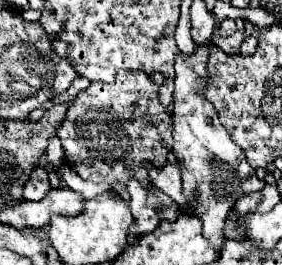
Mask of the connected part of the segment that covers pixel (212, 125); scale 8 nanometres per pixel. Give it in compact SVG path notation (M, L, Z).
M199 47L193 55L179 55L175 59L175 113L173 113L173 153L177 155L177 165L185 179L185 193L197 193L195 201L189 203L193 213L203 221L203 233L221 249L223 225L227 213L233 209L235 201L243 193L261 191L265 181L259 181L255 169L247 163L247 157L241 147L237 147L221 125L215 107L205 101L205 85L207 85L207 57L209 47Z

